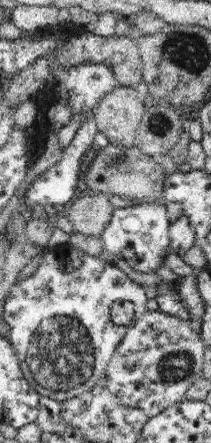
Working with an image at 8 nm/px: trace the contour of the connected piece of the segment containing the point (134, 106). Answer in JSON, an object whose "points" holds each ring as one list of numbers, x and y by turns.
{"points":[[118,85,104,95,92,111,92,117,110,144,132,147,147,107,135,87]]}

